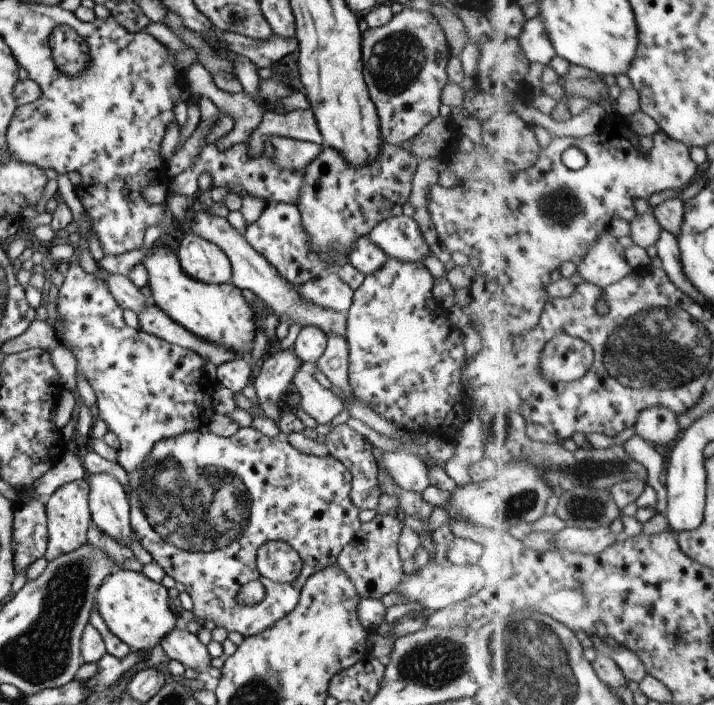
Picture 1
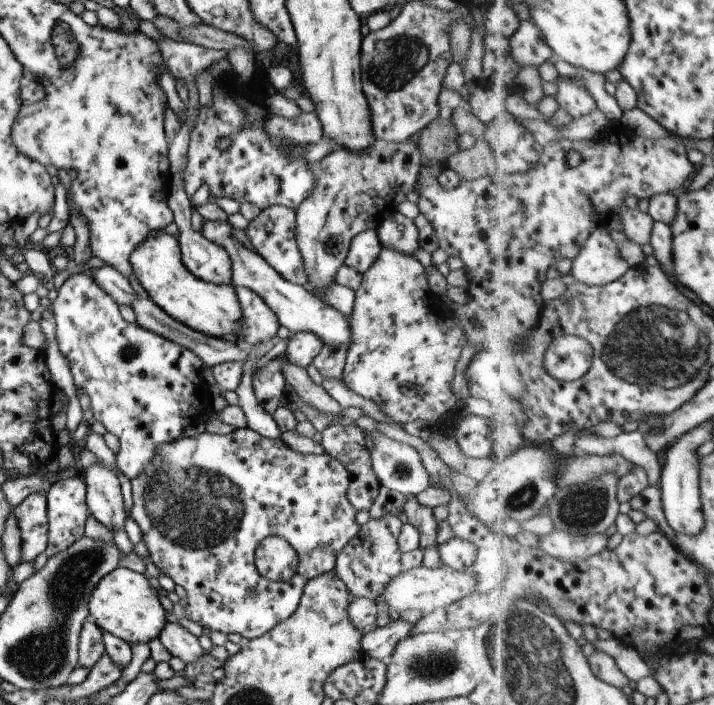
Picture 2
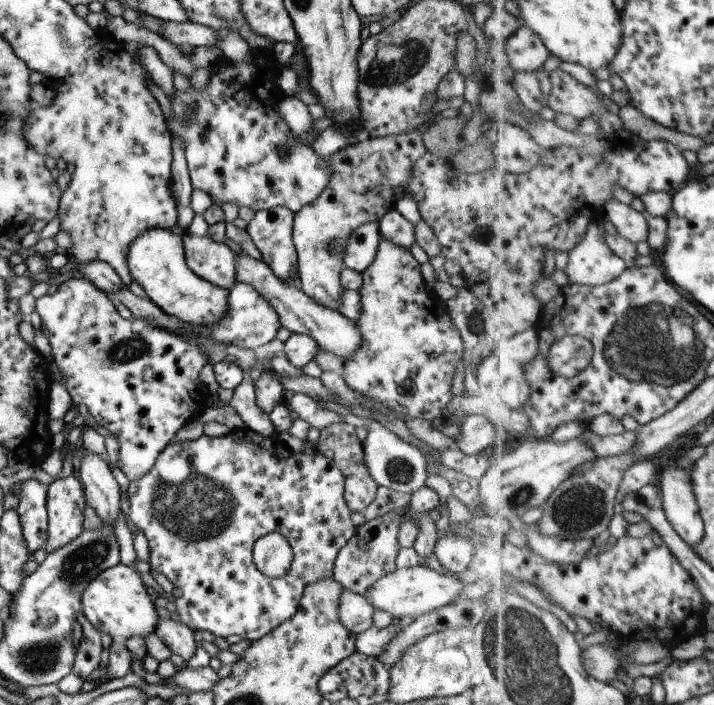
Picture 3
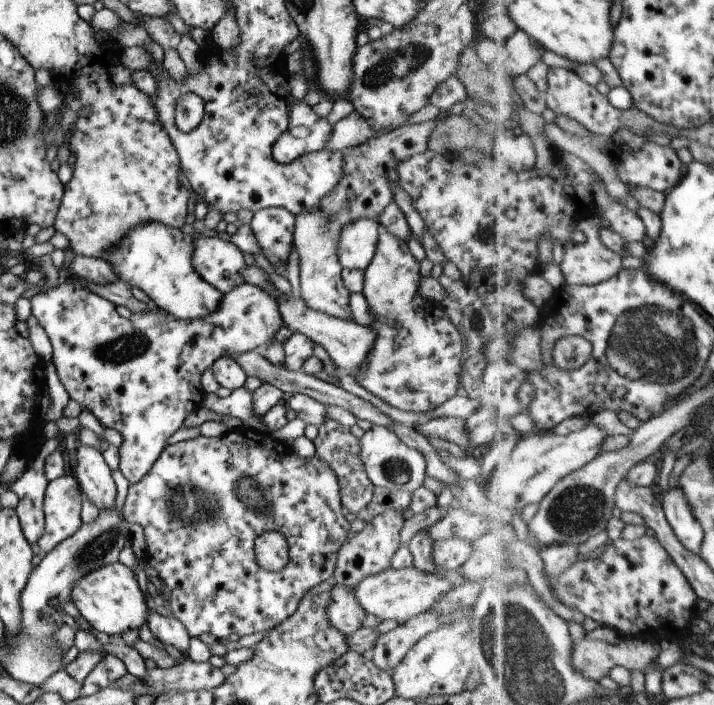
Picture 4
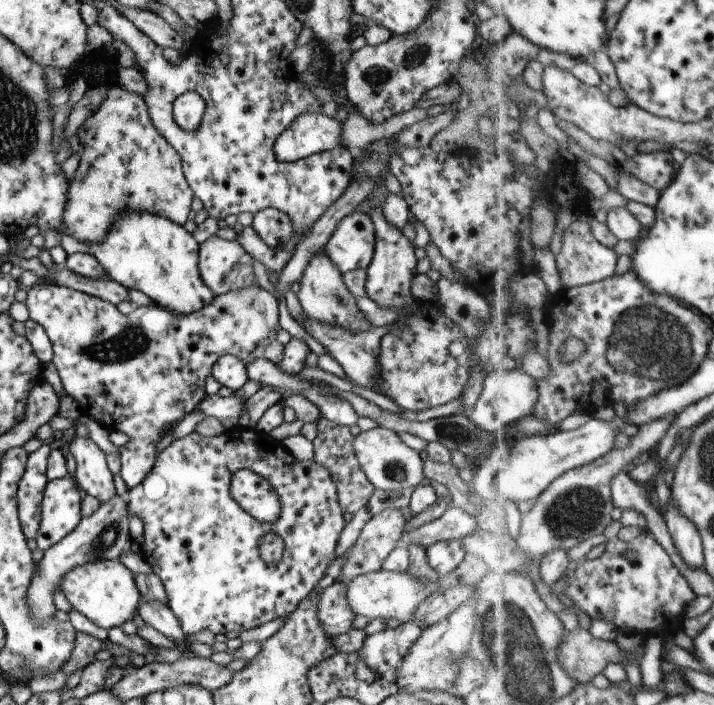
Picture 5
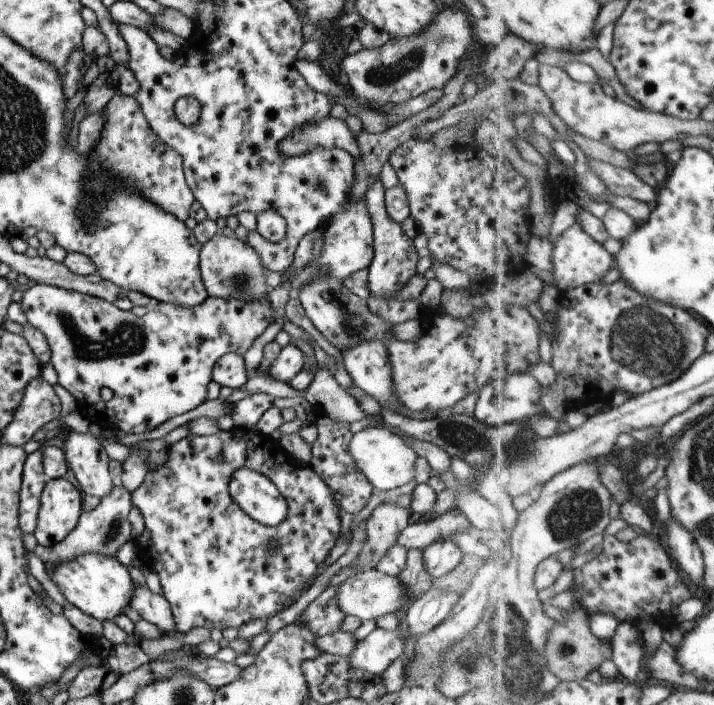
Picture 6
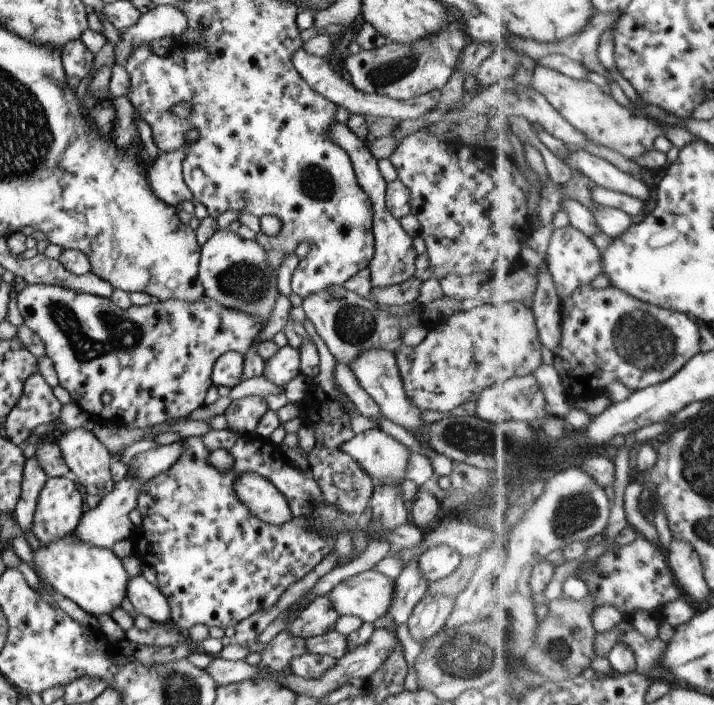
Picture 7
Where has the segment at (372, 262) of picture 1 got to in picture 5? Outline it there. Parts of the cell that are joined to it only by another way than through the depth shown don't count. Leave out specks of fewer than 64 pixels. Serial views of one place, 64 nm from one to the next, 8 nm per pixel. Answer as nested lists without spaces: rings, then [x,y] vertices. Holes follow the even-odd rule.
[[[353,211],[336,226],[325,245],[326,256],[341,274],[356,269],[367,270],[375,251],[376,234],[372,218]]]

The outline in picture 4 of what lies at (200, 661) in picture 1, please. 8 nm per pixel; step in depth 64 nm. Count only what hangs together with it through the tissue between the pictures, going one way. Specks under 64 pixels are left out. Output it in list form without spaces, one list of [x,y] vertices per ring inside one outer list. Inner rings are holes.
[[[150,608],[146,612],[146,620],[148,620],[148,628],[158,641],[174,646],[184,657],[187,656],[191,636],[181,620],[174,615],[163,616]]]

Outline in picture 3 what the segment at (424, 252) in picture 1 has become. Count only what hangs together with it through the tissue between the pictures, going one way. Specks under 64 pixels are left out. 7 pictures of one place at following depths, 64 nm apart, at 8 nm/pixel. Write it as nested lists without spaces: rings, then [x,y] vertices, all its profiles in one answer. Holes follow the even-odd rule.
[[[392,208],[388,214],[382,216],[379,222],[379,231],[381,238],[390,240],[392,244],[406,248],[410,248],[415,243],[415,226],[408,221],[396,208]]]

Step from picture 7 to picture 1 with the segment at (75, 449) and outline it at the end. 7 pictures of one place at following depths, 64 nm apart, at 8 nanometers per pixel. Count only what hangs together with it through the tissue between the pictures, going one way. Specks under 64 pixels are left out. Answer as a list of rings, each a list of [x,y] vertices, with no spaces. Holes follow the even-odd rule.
[[[88,474],[88,495],[91,521],[105,535],[120,546],[132,544],[130,504],[118,478],[112,474]]]

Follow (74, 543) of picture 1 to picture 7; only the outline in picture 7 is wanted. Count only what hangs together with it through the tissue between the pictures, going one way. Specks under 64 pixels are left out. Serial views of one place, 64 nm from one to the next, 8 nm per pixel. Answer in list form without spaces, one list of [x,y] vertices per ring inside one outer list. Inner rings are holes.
[[[65,477],[48,479],[40,491],[38,506],[34,512],[33,533],[42,546],[48,546],[68,534],[72,534],[80,524],[80,518],[86,511],[85,497],[78,490],[79,483]]]

